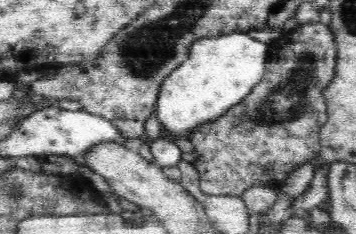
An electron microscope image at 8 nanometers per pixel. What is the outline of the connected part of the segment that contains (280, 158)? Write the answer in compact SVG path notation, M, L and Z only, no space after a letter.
M321 21L299 24L299 27L282 33L281 37L269 43L263 80L252 90L252 94L237 103L223 118L197 127L188 137L198 157L193 164L199 170L200 188L207 195L242 197L245 189L255 184L267 184L279 189L295 169L319 157L320 129L328 121L324 90L335 75L337 56L331 28Z

